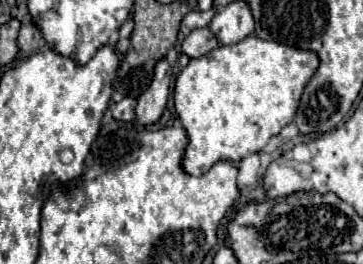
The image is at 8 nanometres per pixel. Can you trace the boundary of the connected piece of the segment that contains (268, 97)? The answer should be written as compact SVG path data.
M249 35L247 39L235 45L221 45L209 51L203 57L193 57L185 69L181 69L175 81L175 111L179 121L183 123L189 145L185 149L183 167L191 175L207 173L217 161L233 161L239 163L243 157L261 151L273 135L279 135L281 129L291 123L299 109L301 93L307 81L319 67L319 55L309 49L295 49L283 43L265 41L257 35Z

